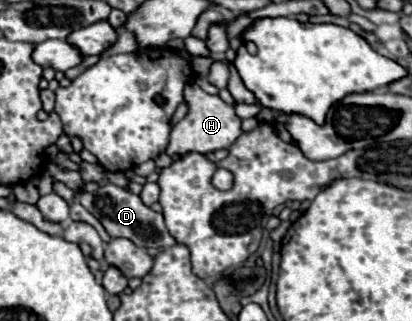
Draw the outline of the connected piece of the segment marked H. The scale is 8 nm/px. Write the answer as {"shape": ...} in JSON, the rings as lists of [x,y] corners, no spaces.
{"shape":[[[188,84],[184,90],[184,98],[190,106],[186,118],[182,118],[170,134],[170,146],[166,150],[168,156],[182,156],[182,154],[190,154],[190,152],[198,152],[198,154],[208,154],[214,150],[222,150],[222,148],[230,148],[232,142],[236,142],[236,138],[242,134],[240,128],[240,118],[234,112],[234,106],[222,102],[218,96],[210,96],[206,94],[200,86],[196,84]]]}

